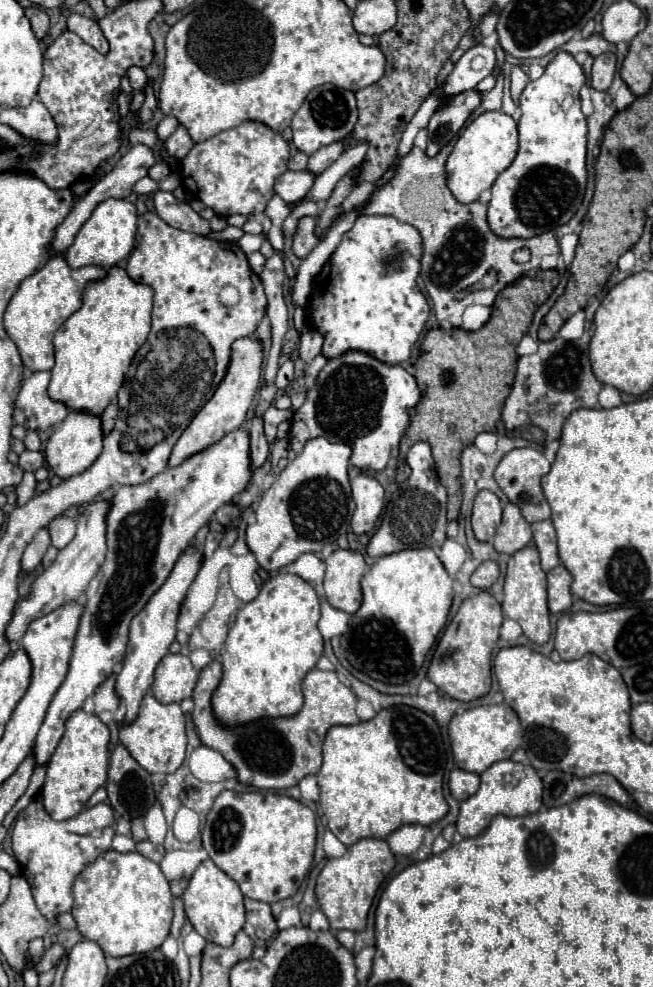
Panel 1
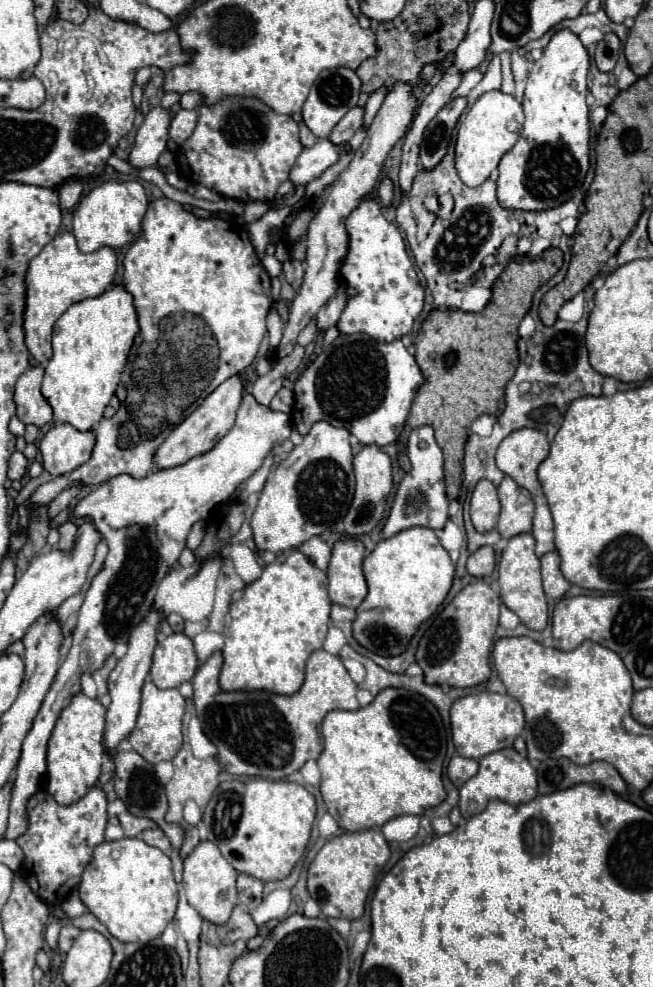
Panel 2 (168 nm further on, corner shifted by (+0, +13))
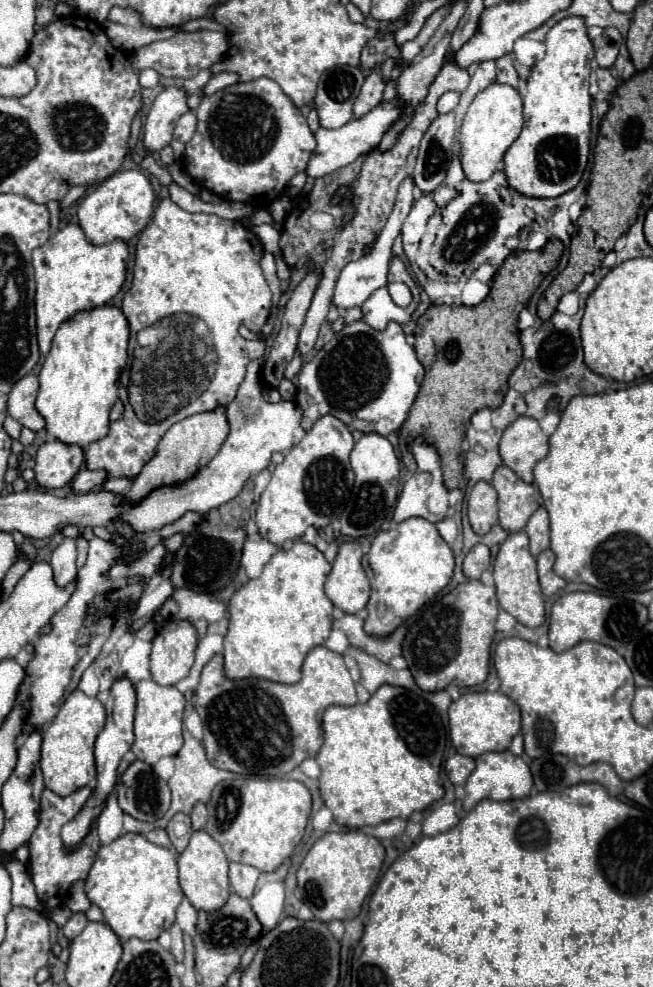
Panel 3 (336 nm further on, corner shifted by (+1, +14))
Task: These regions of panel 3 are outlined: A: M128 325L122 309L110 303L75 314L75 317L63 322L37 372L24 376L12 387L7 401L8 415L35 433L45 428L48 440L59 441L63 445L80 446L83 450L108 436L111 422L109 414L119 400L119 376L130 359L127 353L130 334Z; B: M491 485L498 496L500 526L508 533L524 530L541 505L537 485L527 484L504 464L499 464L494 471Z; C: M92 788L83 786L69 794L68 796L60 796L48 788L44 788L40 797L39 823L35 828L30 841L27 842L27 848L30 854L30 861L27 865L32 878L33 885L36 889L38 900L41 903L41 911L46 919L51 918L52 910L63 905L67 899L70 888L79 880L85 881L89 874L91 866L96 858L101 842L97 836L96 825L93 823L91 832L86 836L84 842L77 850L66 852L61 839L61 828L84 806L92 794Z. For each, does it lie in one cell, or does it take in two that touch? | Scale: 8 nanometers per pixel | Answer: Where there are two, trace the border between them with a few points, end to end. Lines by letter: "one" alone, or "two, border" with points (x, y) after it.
A: two, border (36, 372), (38, 390), (34, 407), (43, 419), (45, 427)
B: one
C: one

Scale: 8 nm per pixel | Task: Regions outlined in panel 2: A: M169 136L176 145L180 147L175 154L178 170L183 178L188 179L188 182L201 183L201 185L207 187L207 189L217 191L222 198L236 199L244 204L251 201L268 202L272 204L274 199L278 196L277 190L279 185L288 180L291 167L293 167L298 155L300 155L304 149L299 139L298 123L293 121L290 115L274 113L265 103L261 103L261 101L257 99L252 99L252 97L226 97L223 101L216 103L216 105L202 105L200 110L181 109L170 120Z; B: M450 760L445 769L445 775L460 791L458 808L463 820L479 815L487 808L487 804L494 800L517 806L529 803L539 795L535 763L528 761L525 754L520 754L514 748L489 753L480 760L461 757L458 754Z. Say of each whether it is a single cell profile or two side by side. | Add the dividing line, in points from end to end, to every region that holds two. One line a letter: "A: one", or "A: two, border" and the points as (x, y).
A: two, border (198, 110), (196, 124), (192, 132), (179, 146)
B: two, border (478, 760), (477, 771), (458, 788)

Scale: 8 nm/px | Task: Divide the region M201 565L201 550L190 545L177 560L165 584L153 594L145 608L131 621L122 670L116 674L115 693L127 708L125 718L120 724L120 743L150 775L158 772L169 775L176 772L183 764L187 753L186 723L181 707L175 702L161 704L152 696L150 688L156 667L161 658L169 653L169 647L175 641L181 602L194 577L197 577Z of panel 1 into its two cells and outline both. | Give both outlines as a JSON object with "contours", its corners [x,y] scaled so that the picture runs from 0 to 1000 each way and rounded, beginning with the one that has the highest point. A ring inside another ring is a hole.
{"contours":[[[[291,552],[291,555],[286,555],[283,560],[271,567],[253,592],[247,594],[242,600],[234,602],[222,616],[210,624],[205,624],[201,629],[193,662],[190,669],[187,669],[187,679],[178,683],[176,689],[176,702],[194,717],[191,727],[188,727],[184,735],[201,735],[210,727],[216,710],[233,697],[239,676],[243,674],[247,667],[259,662],[259,656],[268,649],[277,610],[283,606],[283,601],[286,601],[297,585],[302,585],[302,579],[303,575],[308,575],[308,572],[308,557]]],[[[227,701],[216,710],[204,734],[185,735],[182,749],[201,767],[230,785],[242,782],[259,785],[270,782],[283,770],[288,755],[283,735],[283,725],[274,713],[247,713]]]]}

